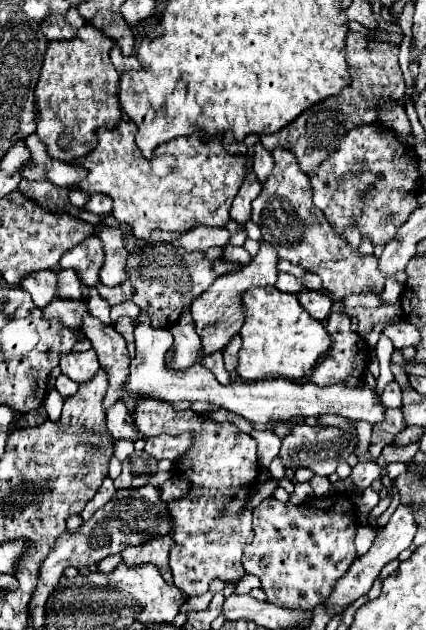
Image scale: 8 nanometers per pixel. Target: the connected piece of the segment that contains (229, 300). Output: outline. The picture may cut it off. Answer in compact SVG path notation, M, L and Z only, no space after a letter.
M262 241L262 247L258 251L256 257L252 257L252 263L242 265L238 271L230 273L230 275L222 275L218 277L208 291L204 291L198 299L194 299L192 303L192 319L194 319L194 327L196 333L200 335L202 341L202 351L198 353L198 357L206 357L212 355L216 351L222 351L230 339L240 331L242 327L242 293L248 291L250 287L258 287L258 285L274 285L276 277L278 277L278 269L276 269L276 261L278 255L274 251L274 247L270 243Z

